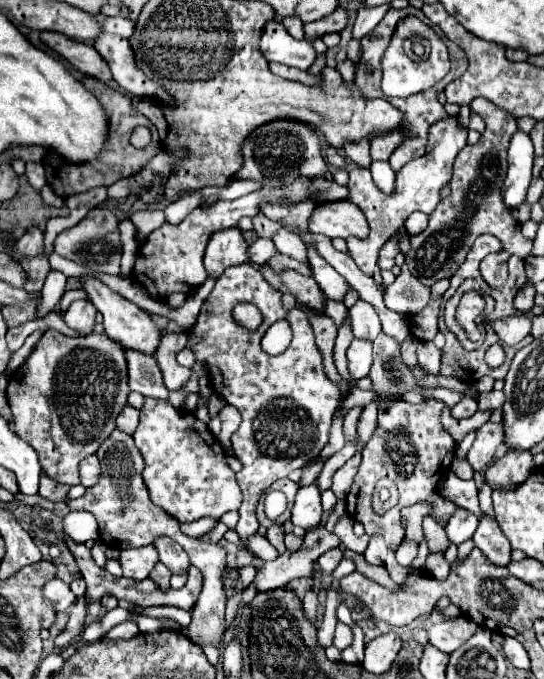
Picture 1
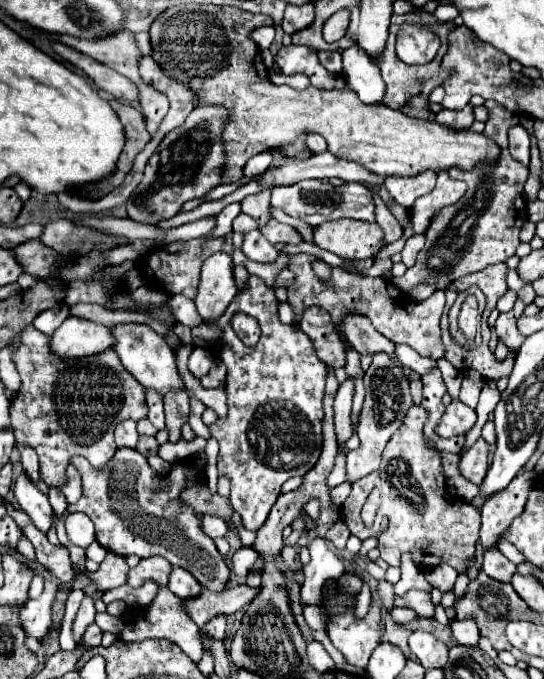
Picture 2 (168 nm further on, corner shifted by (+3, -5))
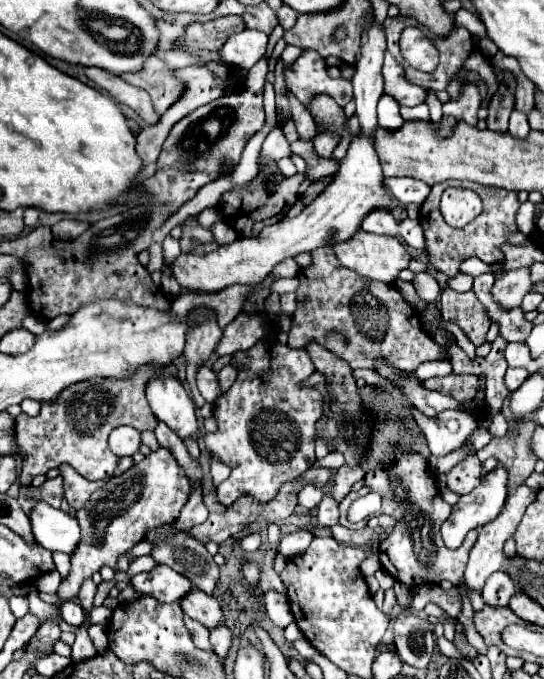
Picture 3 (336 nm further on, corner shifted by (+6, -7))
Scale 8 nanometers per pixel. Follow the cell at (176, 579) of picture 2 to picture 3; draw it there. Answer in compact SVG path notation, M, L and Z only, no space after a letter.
M200 589L192 591L192 595L188 595L188 599L184 599L184 603L180 603L180 607L188 617L202 623L206 629L214 629L224 623L220 603L212 595L202 593Z

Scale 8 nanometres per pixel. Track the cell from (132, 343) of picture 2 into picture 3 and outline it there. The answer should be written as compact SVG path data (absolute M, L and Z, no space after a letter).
M152 379L146 397L158 421L166 423L182 441L200 439L196 407L178 379Z

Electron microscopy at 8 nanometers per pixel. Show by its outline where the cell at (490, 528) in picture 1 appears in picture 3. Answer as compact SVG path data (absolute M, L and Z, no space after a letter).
M498 571L484 585L482 597L484 597L484 603L488 603L490 607L508 607L510 599L514 597L514 593L516 591L514 591L512 579L508 579L508 575L504 575L502 571Z

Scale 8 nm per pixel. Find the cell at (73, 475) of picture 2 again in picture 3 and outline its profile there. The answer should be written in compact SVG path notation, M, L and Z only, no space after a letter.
M62 477L56 479L46 479L40 487L26 487L26 495L34 501L46 501L50 507L60 507L62 499L64 499L64 487L62 487Z

